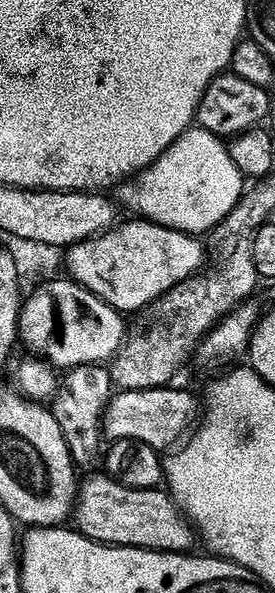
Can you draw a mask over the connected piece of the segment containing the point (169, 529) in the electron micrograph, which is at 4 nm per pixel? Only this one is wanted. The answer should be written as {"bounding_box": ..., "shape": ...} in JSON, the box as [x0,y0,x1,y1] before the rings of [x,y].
{"bounding_box":[72,473,196,553],"shape":[[[102,473],[81,480],[72,523],[85,539],[104,543],[107,547],[139,547],[145,551],[186,553],[193,548],[190,546],[194,539],[196,543],[194,528],[165,490],[126,488]]]}

